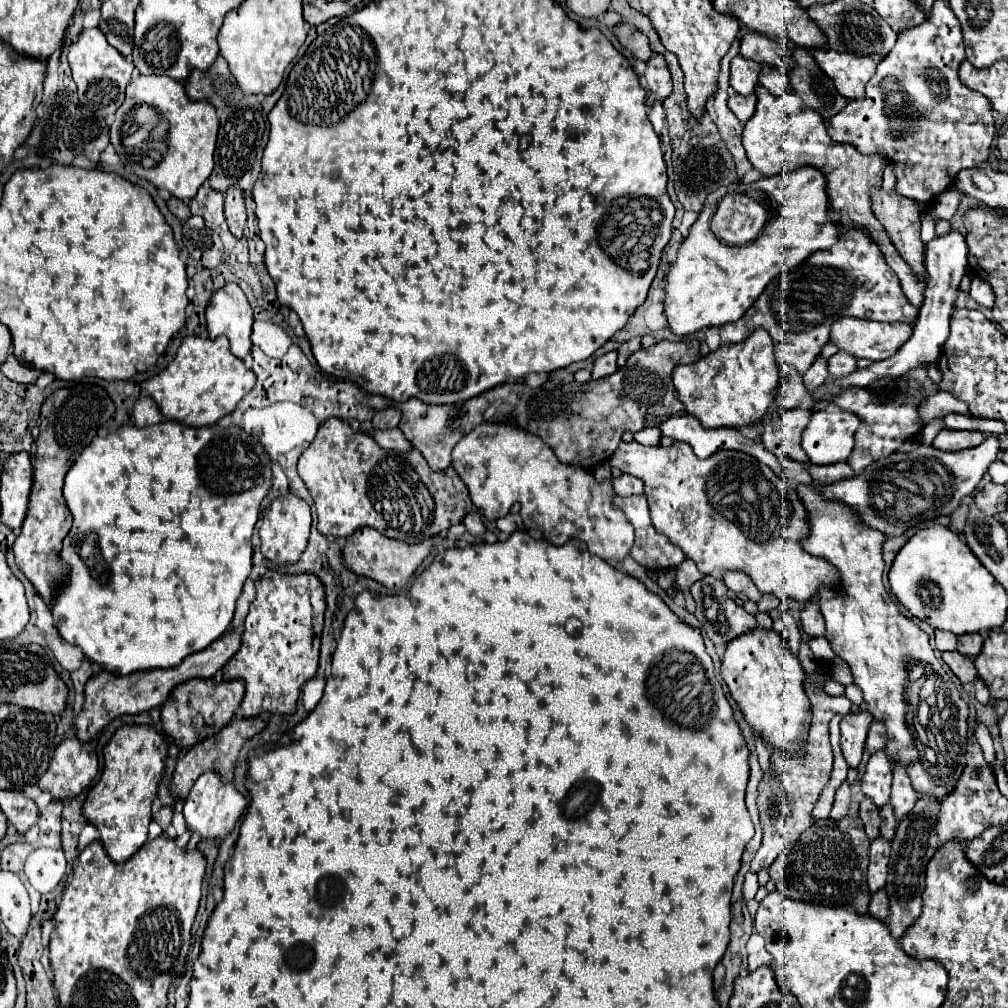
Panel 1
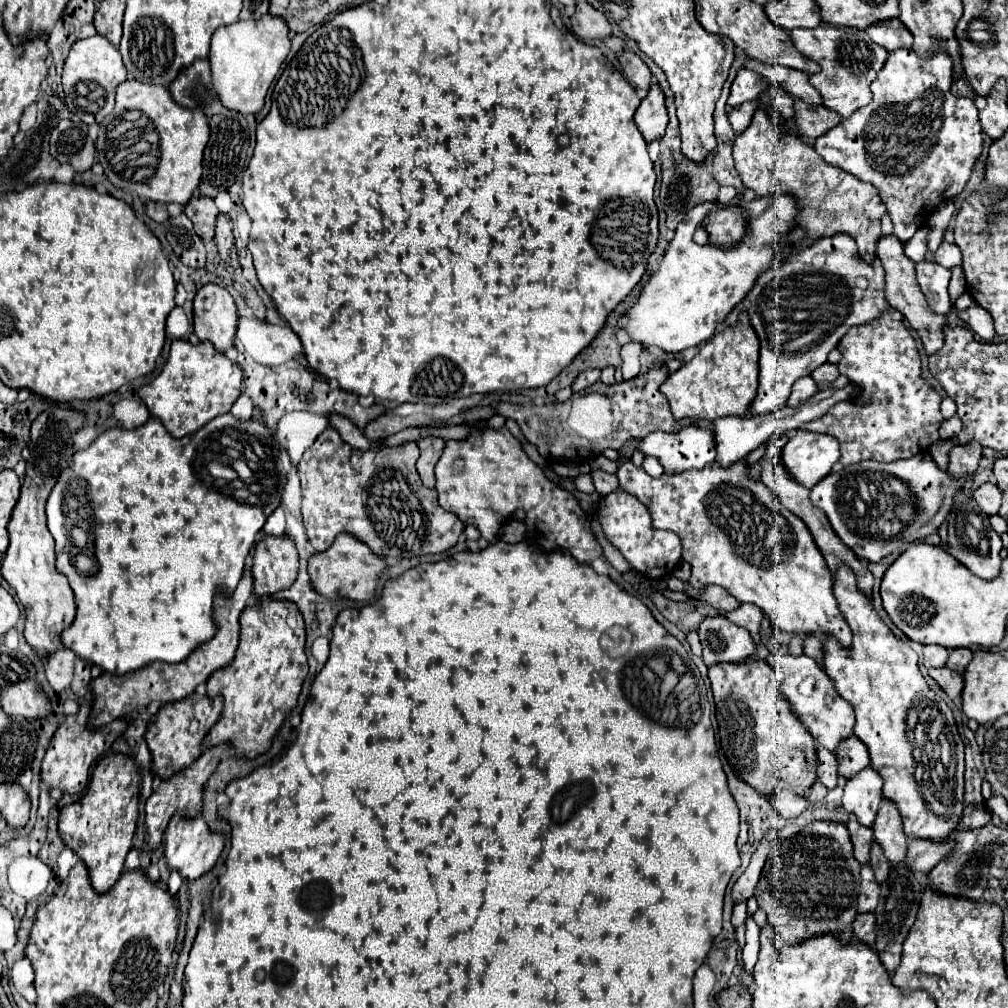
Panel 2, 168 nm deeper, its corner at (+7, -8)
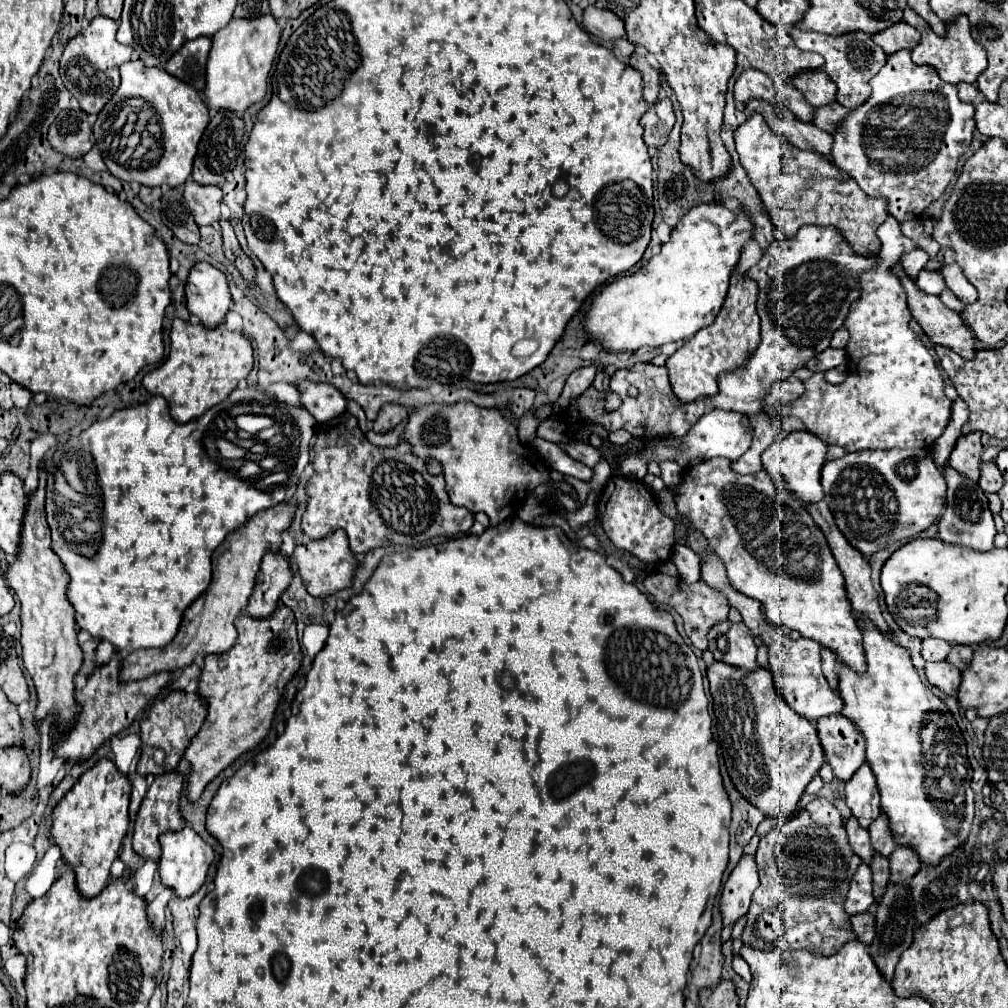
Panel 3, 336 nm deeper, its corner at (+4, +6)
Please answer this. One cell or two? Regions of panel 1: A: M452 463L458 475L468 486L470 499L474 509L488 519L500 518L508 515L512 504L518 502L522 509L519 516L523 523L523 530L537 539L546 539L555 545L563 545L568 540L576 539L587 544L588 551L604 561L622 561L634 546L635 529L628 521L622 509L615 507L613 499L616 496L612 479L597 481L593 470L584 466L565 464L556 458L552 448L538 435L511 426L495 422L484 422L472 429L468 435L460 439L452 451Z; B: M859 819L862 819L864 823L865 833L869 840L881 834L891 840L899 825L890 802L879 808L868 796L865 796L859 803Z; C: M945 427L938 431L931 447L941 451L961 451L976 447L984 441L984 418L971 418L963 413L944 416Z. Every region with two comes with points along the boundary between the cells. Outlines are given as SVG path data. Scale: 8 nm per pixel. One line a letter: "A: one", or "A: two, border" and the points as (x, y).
A: one
B: two, border (881, 808), (879, 811), (881, 818), (879, 825), (880, 834)
C: two, border (945, 427), (963, 429), (981, 431)

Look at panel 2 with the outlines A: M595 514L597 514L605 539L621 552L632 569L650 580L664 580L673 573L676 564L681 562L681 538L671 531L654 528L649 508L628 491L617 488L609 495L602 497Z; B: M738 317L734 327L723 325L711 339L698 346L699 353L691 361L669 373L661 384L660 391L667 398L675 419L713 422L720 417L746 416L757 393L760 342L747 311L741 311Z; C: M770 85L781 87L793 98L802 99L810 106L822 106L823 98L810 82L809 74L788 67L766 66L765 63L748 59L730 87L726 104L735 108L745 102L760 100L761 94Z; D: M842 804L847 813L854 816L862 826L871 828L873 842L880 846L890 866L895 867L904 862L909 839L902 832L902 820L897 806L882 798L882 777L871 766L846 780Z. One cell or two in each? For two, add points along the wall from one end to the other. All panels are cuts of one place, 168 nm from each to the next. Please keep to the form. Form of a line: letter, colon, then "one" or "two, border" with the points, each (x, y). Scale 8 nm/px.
A: one
B: one
C: two, border (744, 68), (746, 67), (758, 72), (771, 84)
D: two, border (883, 799), (879, 803), (875, 818), (870, 827)

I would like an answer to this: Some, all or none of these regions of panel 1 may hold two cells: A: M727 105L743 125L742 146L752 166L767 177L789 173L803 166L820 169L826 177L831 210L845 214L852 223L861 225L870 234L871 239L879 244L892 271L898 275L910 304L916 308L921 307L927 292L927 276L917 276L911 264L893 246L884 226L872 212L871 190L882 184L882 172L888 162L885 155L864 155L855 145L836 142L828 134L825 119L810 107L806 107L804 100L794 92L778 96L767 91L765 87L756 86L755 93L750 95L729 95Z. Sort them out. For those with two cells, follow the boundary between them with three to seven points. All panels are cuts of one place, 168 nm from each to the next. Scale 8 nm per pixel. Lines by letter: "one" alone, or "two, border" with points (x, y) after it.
A: two, border (755, 93), (754, 110), (744, 123), (744, 126)

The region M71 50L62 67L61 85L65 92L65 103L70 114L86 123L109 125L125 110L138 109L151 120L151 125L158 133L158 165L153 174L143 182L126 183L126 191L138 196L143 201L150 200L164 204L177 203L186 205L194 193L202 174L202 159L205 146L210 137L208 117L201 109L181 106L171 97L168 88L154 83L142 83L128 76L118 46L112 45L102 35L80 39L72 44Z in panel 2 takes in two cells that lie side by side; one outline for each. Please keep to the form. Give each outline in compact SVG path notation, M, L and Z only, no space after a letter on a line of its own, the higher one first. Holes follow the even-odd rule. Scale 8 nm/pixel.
M95 34L93 37L79 38L70 49L62 67L61 79L66 106L75 119L87 126L101 124L115 106L117 85L129 78L118 46L112 45L102 35Z
M129 77L117 85L115 106L106 116L103 125L109 125L113 119L122 115L123 111L131 109L142 111L151 120L151 125L160 137L156 147L161 148L161 153L158 152L158 165L154 167L152 176L141 183L126 183L127 193L133 191L130 194L138 196L143 201L186 205L191 196L197 193L202 174L203 152L210 137L208 117L201 109L191 109L177 104L168 88L154 83L142 83Z

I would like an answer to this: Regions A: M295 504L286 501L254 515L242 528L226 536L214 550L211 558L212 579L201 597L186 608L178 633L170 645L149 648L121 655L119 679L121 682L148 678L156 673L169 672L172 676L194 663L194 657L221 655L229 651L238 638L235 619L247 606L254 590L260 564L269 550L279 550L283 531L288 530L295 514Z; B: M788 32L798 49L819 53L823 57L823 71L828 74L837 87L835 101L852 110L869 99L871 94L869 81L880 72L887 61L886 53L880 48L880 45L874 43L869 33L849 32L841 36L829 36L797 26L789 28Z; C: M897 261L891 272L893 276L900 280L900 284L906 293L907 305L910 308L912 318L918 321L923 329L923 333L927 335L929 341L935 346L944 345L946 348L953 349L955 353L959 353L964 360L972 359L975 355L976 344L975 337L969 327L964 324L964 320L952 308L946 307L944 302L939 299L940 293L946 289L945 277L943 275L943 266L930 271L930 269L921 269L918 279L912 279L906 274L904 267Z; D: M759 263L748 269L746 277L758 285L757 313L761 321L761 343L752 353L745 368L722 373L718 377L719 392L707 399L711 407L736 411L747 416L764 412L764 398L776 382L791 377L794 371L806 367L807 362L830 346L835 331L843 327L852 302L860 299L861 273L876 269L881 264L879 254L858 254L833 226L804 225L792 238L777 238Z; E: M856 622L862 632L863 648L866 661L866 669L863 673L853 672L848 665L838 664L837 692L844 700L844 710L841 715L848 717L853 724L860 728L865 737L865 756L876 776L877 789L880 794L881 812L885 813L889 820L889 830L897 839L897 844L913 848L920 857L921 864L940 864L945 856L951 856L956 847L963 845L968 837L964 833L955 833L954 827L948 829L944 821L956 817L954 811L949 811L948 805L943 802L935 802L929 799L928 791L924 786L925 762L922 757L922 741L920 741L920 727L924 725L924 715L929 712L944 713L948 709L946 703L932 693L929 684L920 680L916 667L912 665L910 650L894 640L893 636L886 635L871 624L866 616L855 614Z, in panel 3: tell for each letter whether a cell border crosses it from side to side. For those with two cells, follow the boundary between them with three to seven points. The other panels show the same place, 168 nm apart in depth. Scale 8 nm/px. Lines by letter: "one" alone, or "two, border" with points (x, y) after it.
A: one
B: one
C: two, border (916, 279), (915, 282), (924, 291), (938, 296)
D: one
E: one

